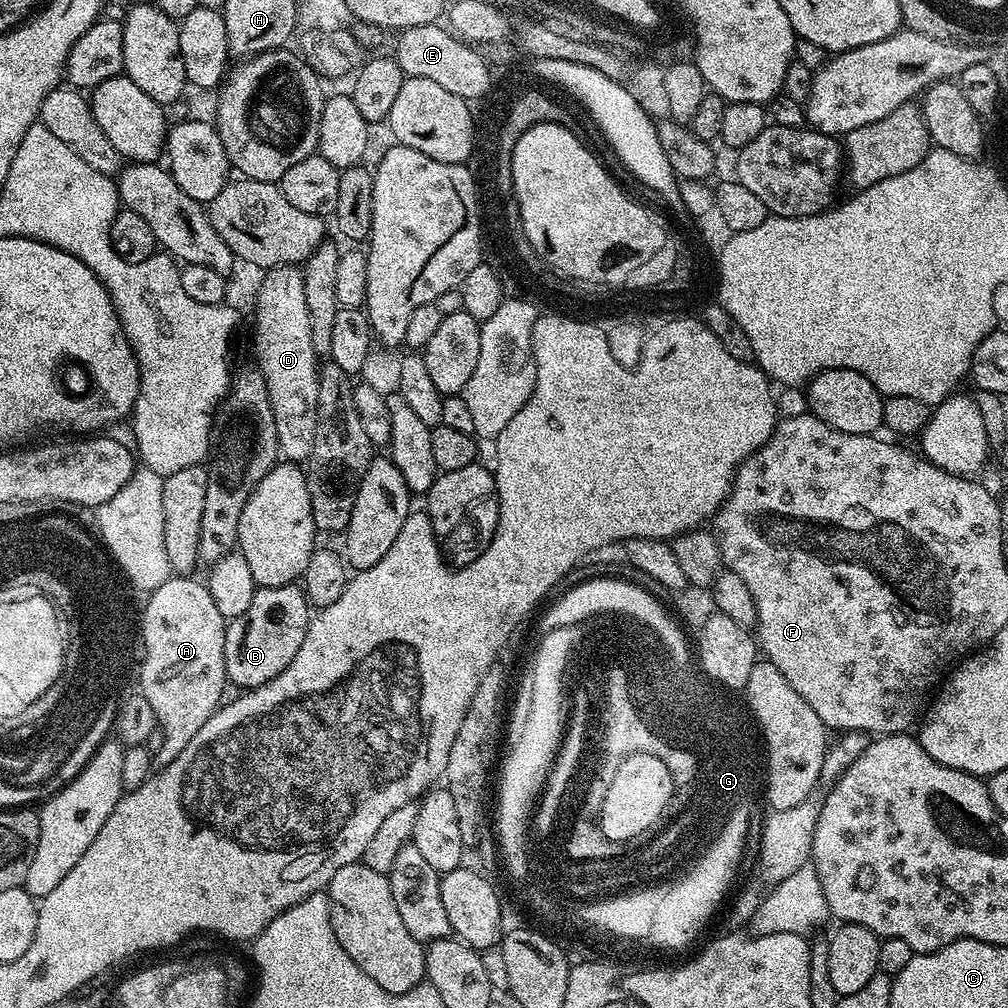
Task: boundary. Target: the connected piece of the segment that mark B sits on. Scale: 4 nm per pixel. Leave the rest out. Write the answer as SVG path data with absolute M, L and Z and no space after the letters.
M299 583L257 587L254 598L250 598L250 610L224 630L224 665L228 680L236 683L240 690L251 690L282 674L302 646L309 619L310 605Z

